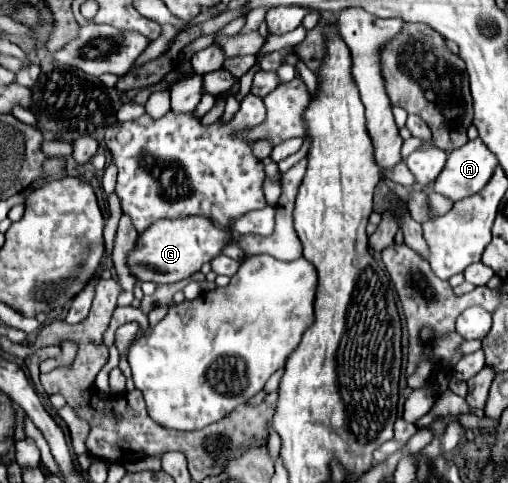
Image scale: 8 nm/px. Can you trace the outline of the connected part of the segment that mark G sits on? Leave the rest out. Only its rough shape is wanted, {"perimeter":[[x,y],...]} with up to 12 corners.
{"perimeter":[[203,216],[157,220],[129,254],[137,280],[171,284],[233,244]]}

